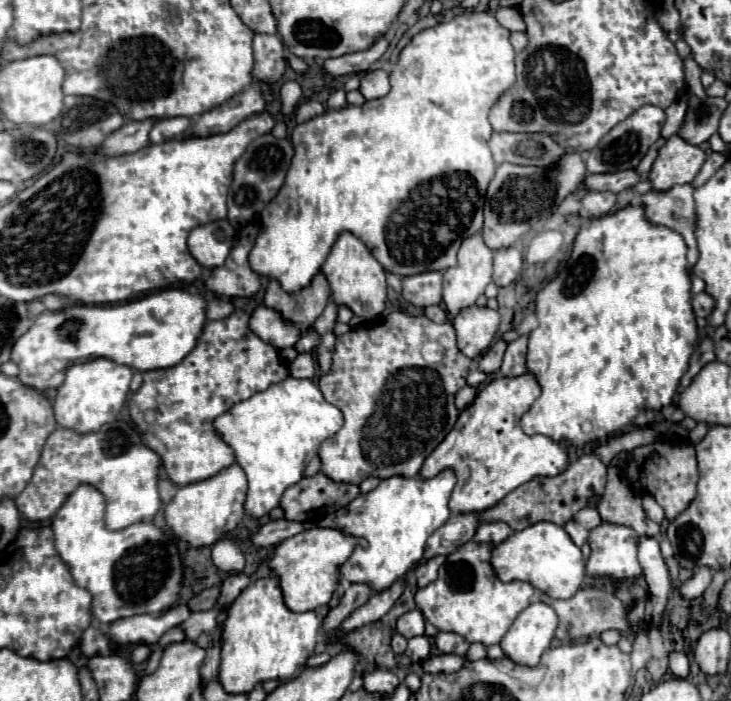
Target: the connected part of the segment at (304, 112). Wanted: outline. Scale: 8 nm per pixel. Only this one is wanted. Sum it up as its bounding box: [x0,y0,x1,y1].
[295,100,325,124]

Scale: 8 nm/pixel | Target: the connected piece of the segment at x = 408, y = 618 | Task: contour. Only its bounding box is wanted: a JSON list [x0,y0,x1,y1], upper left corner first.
[397,610,425,640]

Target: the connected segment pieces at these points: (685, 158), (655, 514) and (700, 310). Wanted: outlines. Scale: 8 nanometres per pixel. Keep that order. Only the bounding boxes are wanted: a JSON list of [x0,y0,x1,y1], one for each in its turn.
[[649,134,707,192],[641,493,665,522],[693,292,715,318]]

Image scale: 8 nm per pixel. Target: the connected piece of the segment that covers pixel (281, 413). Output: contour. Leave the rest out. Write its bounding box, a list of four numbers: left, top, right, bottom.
[215,376,341,520]

